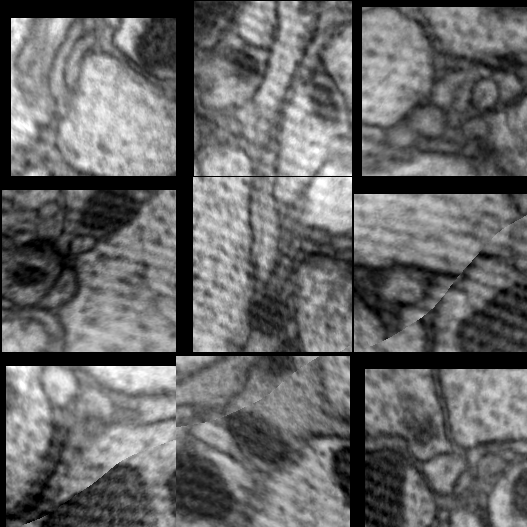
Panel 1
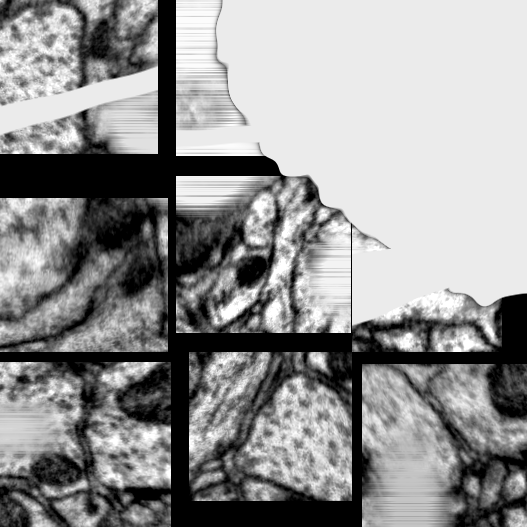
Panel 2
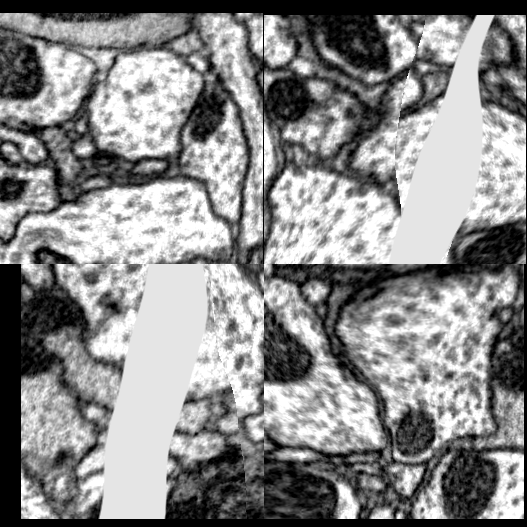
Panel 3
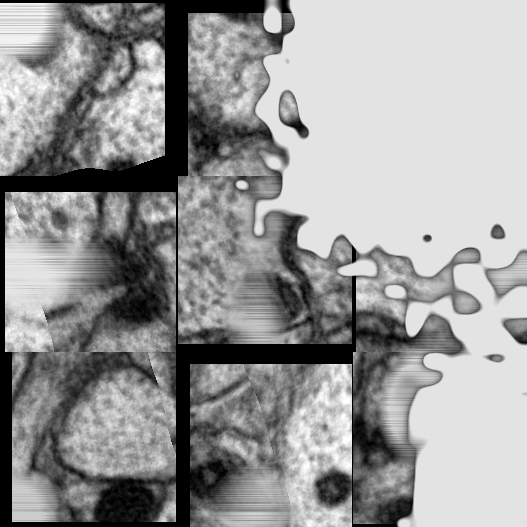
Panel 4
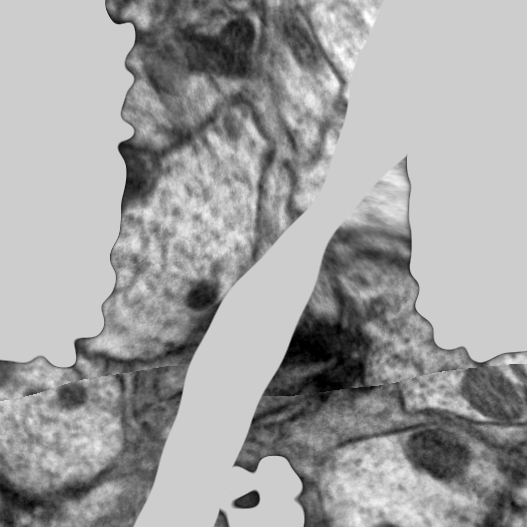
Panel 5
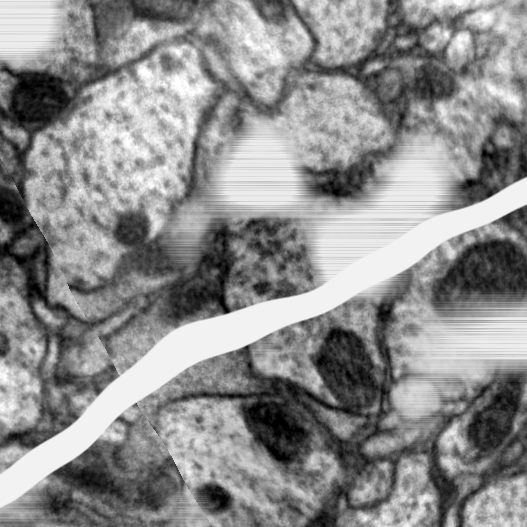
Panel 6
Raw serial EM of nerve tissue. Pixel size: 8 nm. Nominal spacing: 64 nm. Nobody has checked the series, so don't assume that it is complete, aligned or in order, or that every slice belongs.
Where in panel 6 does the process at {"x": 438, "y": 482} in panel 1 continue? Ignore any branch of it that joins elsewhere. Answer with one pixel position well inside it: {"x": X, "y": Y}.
{"x": 342, "y": 425}

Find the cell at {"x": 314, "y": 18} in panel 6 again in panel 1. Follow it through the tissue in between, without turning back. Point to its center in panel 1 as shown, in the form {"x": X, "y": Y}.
{"x": 379, "y": 64}

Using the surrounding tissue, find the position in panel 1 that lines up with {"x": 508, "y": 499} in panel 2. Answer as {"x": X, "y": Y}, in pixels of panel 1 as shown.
{"x": 479, "y": 107}

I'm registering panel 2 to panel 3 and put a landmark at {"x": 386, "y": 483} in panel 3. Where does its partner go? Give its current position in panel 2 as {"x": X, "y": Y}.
{"x": 103, "y": 516}

